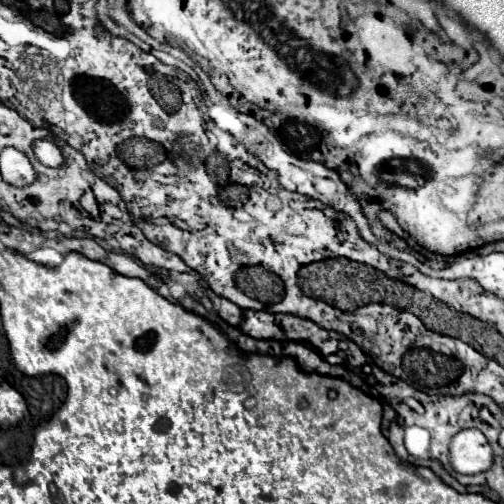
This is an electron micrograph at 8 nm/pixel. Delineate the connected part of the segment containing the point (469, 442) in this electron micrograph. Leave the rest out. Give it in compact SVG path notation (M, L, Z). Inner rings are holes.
M463 429L449 445L451 467L463 475L475 475L493 467L493 449L479 429Z

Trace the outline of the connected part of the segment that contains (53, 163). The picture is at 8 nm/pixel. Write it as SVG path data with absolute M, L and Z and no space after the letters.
M47 139L35 141L33 143L33 151L35 151L35 157L43 165L47 165L47 167L61 167L63 165L63 153L61 153L61 149L55 143L47 141Z

